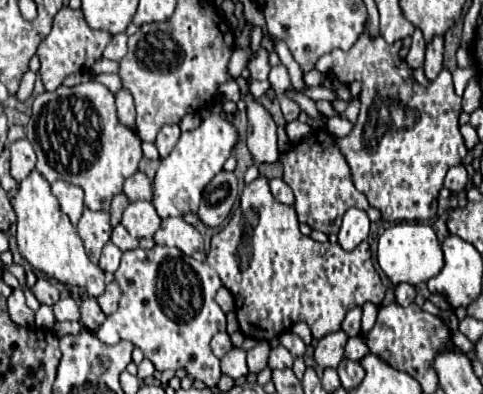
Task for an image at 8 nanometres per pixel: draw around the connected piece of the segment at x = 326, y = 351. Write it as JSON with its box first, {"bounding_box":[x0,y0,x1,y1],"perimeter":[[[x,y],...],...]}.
{"bounding_box":[314,331,348,369],"perimeter":[[[336,331],[326,335],[324,339],[318,341],[314,359],[316,363],[326,369],[326,367],[336,367],[344,359],[344,345],[348,341],[348,335],[344,331]]]}

